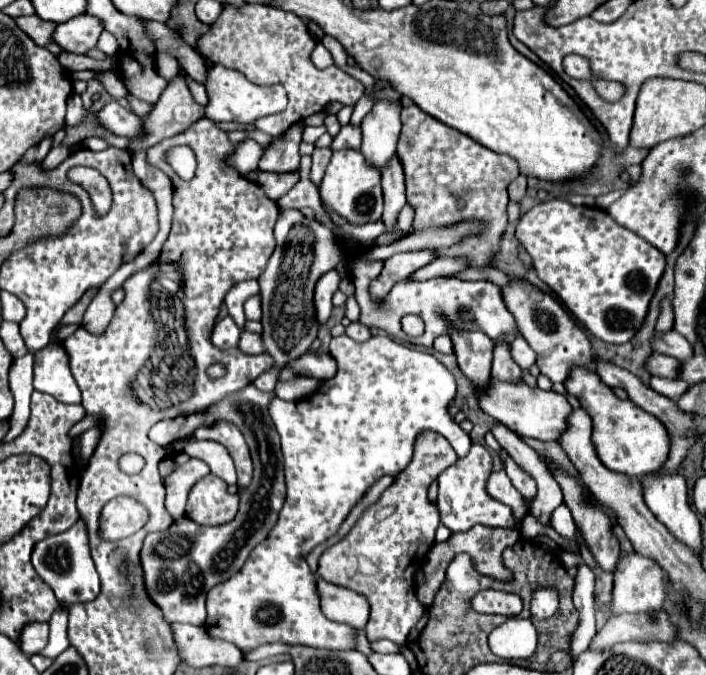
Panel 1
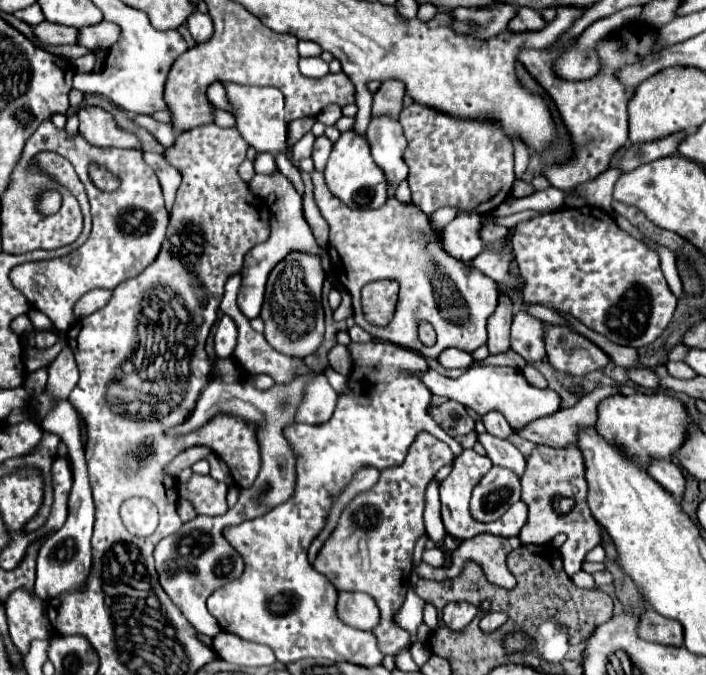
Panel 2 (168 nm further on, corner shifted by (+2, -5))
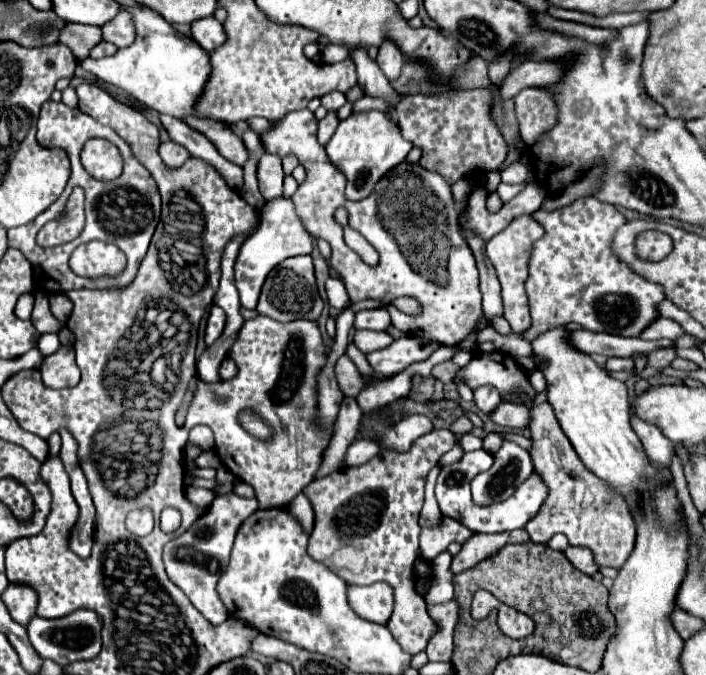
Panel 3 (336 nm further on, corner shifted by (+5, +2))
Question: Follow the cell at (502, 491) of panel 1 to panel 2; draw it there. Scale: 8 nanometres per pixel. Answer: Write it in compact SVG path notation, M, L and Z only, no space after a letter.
M493 467L473 489L471 515L477 521L499 519L513 503L519 501L519 479L513 471Z

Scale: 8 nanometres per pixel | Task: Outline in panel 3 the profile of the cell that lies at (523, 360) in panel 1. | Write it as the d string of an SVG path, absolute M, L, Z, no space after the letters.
M586 196L552 212L540 208L532 216L544 226L546 234L534 244L530 258L526 294L534 324L530 332L522 334L526 340L534 340L534 336L542 334L548 326L556 328L568 322L576 322L594 332L638 336L658 316L656 304L664 300L662 286L634 276L634 272L610 252L614 228L626 222L614 206Z

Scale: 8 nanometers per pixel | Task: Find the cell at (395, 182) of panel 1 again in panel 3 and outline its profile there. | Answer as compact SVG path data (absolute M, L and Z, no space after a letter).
M356 48L350 54L352 62L356 64L358 70L358 84L362 86L362 90L370 96L382 96L386 102L396 102L398 100L398 92L394 88L390 88L388 78L384 76L384 72L378 68L376 60L372 60L366 52L366 48Z

